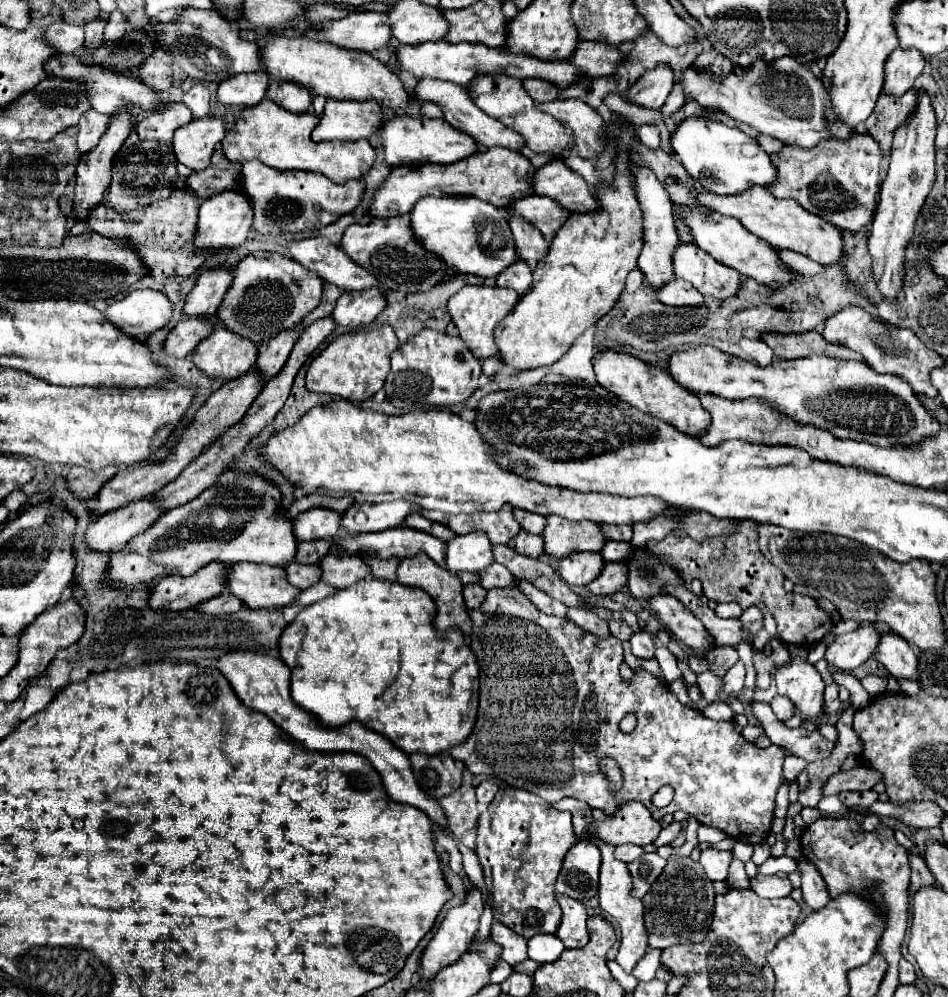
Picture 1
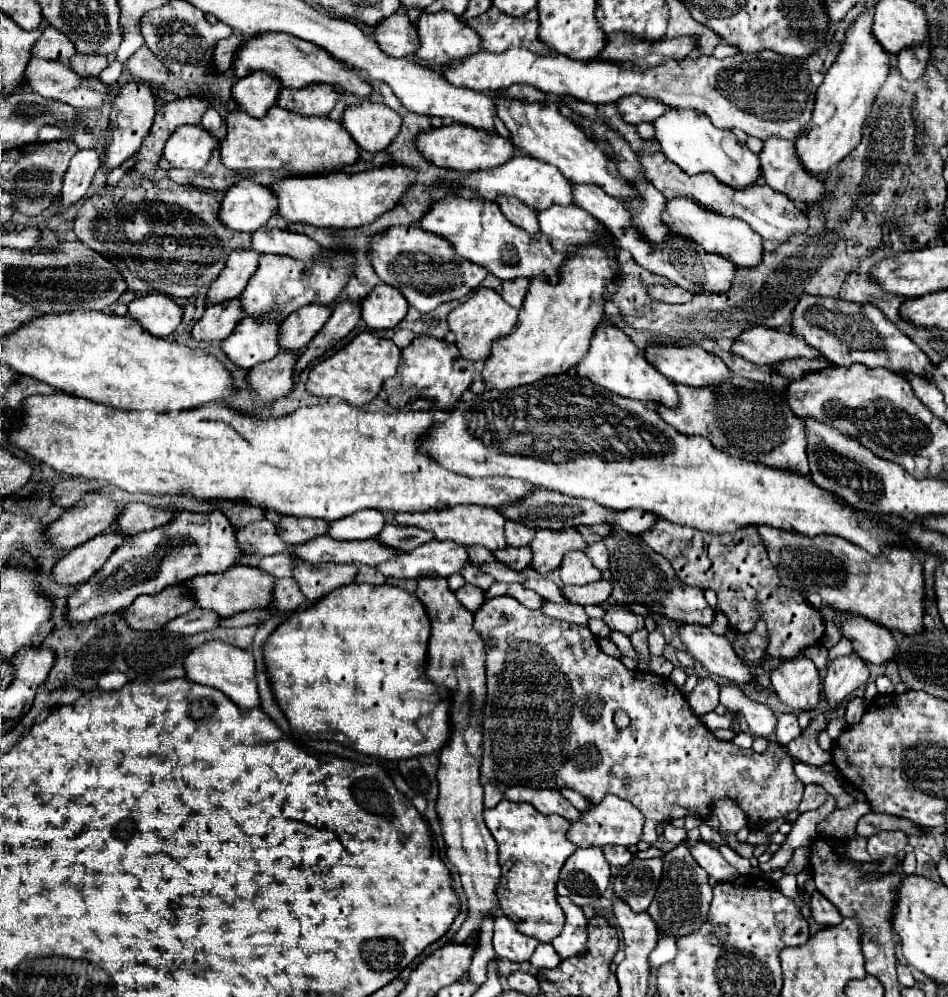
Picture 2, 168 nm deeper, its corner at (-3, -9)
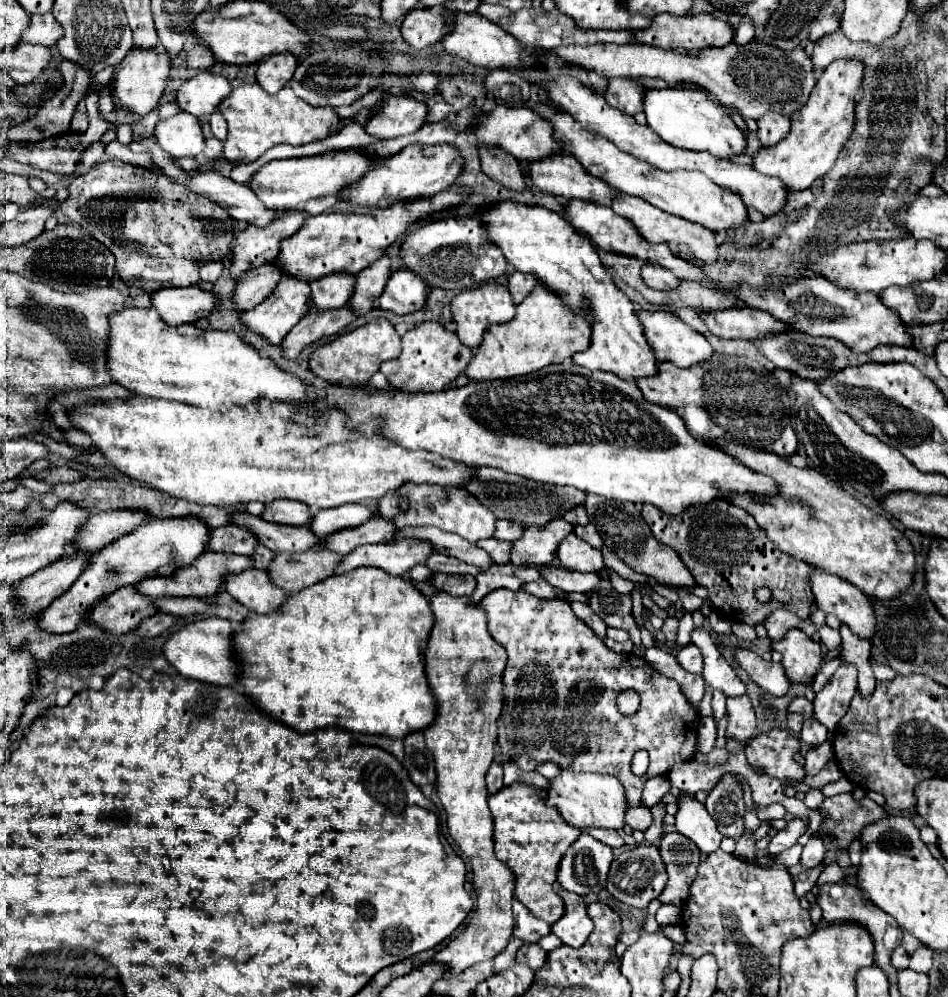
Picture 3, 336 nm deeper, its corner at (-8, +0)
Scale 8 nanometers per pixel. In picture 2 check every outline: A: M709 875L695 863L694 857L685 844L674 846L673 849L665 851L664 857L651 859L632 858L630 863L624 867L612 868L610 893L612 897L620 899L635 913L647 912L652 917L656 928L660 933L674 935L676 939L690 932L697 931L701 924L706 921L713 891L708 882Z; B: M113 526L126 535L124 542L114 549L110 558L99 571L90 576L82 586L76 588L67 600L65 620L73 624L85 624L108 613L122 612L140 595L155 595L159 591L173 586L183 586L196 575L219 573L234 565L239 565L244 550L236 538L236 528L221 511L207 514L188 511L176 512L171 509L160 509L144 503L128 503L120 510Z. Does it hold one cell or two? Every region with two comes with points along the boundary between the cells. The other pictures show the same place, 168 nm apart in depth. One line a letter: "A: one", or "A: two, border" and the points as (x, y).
A: two, border (662, 859), (660, 878), (657, 882), (654, 896), (647, 906), (647, 911)
B: two, border (176, 512), (162, 526), (127, 536)

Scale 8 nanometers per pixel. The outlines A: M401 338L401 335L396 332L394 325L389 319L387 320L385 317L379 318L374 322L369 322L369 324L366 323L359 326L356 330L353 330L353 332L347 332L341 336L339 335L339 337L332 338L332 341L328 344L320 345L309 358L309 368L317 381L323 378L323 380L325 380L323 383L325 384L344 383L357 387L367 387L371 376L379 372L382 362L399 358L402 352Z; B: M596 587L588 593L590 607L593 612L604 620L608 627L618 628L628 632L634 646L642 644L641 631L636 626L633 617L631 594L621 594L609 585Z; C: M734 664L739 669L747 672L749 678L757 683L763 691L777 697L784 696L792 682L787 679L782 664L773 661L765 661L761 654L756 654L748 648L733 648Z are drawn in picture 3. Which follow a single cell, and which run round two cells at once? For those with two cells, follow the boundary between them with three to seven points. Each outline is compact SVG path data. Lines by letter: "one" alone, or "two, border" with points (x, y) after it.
A: one
B: one
C: one

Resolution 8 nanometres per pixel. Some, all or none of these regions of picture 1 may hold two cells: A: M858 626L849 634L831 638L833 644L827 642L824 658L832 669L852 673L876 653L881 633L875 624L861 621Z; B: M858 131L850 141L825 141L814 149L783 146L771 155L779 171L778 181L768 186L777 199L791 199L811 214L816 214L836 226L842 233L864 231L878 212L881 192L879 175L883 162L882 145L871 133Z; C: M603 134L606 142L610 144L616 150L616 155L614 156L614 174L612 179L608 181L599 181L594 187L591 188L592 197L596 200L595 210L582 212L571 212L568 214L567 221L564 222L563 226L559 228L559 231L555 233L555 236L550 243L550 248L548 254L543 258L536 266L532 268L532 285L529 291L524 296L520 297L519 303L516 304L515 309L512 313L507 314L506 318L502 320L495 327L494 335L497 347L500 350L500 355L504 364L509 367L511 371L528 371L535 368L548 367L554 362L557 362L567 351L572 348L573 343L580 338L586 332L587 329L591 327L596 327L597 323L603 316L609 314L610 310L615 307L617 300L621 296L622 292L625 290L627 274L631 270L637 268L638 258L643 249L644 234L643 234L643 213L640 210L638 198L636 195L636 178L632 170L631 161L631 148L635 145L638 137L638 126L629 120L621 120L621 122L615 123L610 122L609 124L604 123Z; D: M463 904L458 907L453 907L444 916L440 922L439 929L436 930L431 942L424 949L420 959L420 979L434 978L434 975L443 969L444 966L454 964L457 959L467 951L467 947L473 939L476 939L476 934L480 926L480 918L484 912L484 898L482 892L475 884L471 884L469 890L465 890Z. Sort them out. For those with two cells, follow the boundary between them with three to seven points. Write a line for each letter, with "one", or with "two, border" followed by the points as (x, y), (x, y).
A: one
B: one
C: one
D: one

